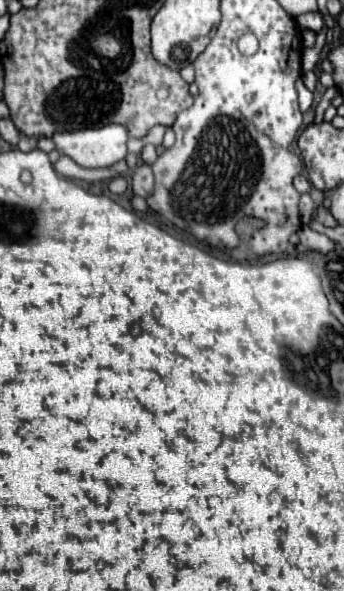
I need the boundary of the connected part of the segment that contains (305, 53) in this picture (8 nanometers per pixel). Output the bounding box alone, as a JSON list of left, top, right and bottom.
[301,24,328,72]

